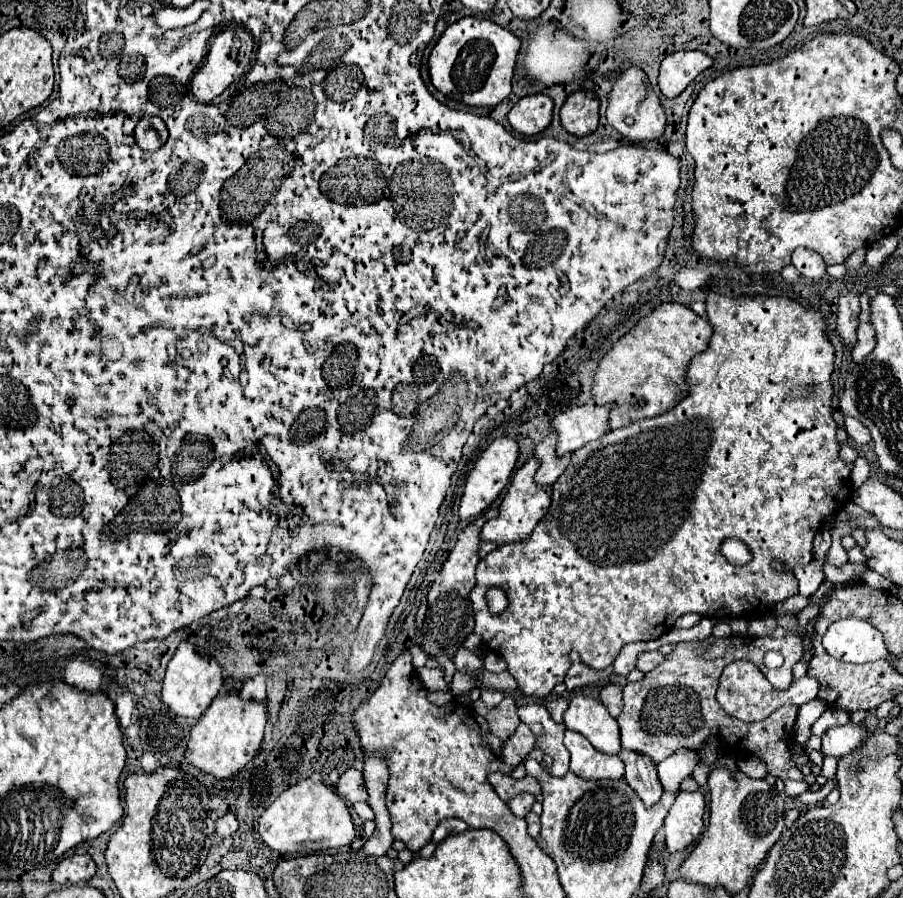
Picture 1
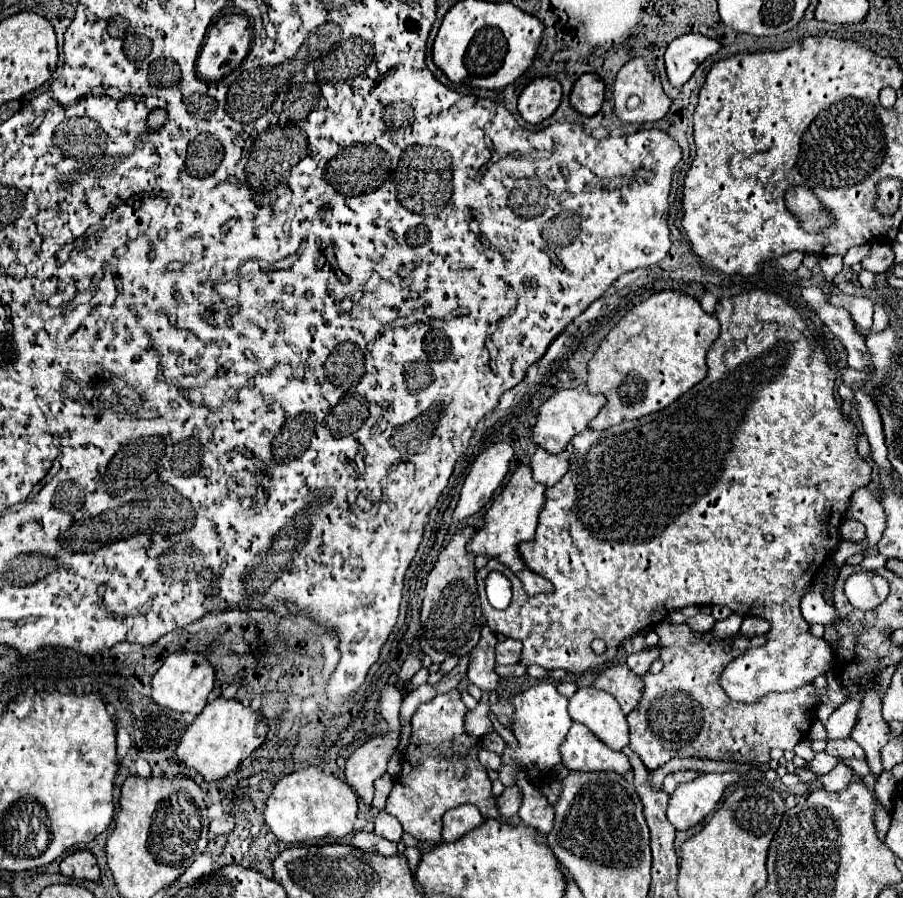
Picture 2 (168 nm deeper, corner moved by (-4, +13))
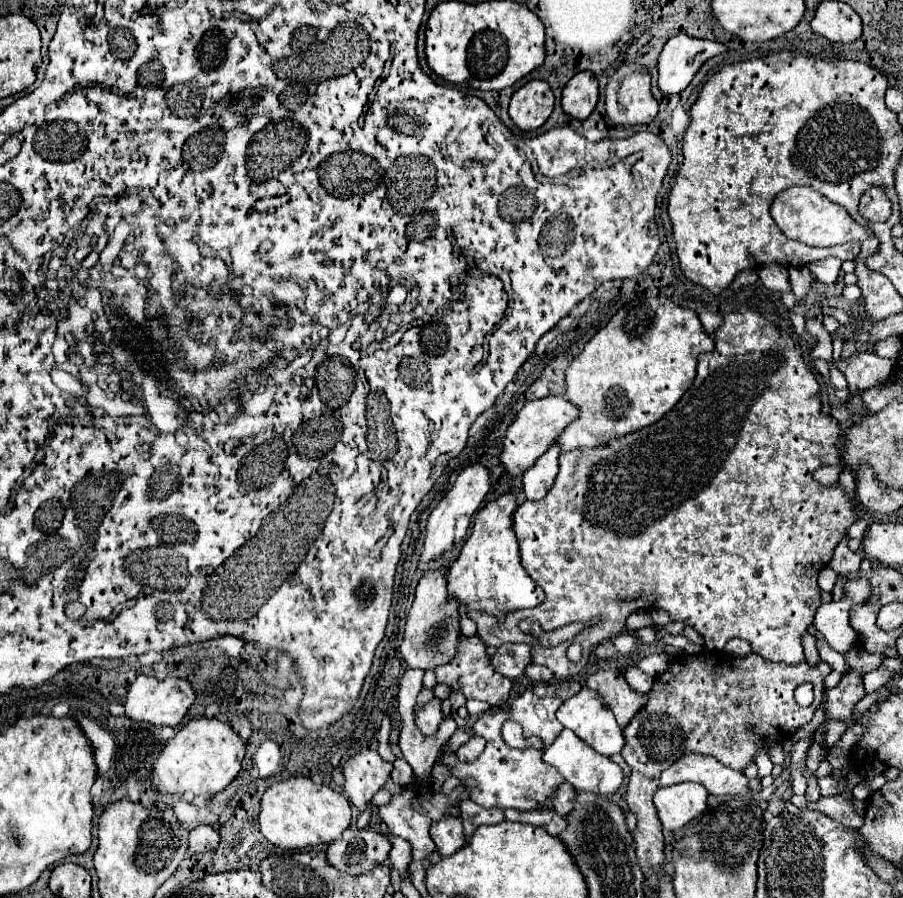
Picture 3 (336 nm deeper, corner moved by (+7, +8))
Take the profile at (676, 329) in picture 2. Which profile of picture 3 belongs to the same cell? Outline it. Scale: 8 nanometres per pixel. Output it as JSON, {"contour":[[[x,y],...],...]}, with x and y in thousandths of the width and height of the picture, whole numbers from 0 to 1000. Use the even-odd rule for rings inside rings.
{"contour":[[[714,332],[692,339],[670,365],[666,365],[646,388],[641,396],[632,403],[626,414],[628,445],[641,452],[643,463],[623,479],[617,494],[621,501],[637,501],[648,497],[670,494],[674,488],[692,486],[697,481],[710,479],[734,465],[752,443],[763,434],[770,421],[772,396],[790,390],[790,374],[781,370],[772,350],[763,343],[750,341],[741,332]]]}

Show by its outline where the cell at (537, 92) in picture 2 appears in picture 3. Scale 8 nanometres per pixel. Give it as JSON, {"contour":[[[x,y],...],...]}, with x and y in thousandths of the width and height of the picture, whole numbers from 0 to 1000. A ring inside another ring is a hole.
{"contour":[[[588,89],[577,96],[564,116],[564,129],[573,143],[588,147],[595,145],[612,125],[615,107],[606,91]]]}

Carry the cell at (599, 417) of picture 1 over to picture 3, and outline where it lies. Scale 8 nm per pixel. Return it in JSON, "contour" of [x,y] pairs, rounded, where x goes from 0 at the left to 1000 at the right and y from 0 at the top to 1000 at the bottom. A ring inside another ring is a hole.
{"contour":[[[606,441],[599,445],[588,445],[579,452],[579,457],[573,461],[570,470],[561,477],[561,486],[557,490],[557,503],[553,508],[555,517],[566,530],[577,530],[581,523],[586,523],[604,501],[608,501],[610,494],[617,492],[619,483],[641,465],[639,452],[635,452],[623,441]]]}

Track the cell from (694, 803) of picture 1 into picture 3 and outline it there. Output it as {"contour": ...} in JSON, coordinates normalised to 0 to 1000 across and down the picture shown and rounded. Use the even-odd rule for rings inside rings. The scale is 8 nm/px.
{"contour":[[[756,871],[725,882],[725,900],[736,924],[752,924],[783,900],[783,880],[772,871]]]}

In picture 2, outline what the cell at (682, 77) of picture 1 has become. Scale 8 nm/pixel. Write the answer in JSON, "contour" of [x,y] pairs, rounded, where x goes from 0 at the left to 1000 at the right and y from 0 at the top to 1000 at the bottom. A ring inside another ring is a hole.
{"contour":[[[762,37],[749,41],[740,55],[738,55],[738,79],[740,79],[740,90],[746,97],[755,97],[766,81],[773,77],[773,72],[793,59],[800,50],[793,43],[780,41],[775,37]]]}

